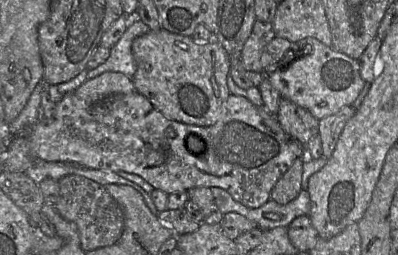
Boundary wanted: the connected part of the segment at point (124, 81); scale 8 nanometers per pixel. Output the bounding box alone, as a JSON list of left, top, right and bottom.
[74,72,136,104]

